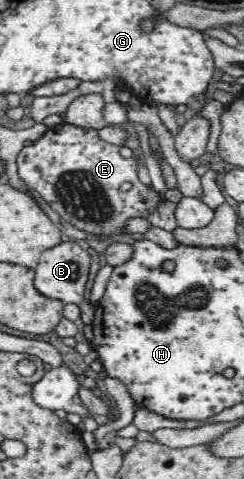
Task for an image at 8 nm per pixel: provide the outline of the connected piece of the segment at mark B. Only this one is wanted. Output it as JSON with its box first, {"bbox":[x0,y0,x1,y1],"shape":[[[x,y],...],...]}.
{"bbox":[34,241,94,324],"shape":[[[63,241],[45,250],[41,254],[39,264],[34,269],[34,286],[48,298],[56,298],[63,303],[77,304],[81,309],[81,319],[85,324],[91,324],[94,319],[94,304],[85,298],[85,284],[89,276],[90,256],[75,241]]]}

